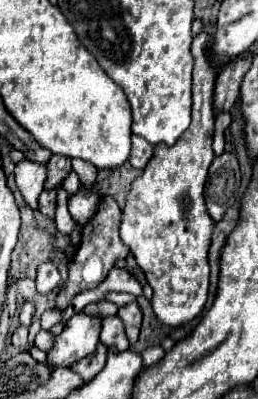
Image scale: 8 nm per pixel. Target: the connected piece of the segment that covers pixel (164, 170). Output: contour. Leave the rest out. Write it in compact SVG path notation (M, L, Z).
M201 32L195 36L191 44L191 54L193 54L193 114L191 114L191 126L183 136L173 146L159 144L155 146L153 158L143 170L139 178L133 180L131 190L125 198L125 208L121 214L121 240L129 246L131 254L135 256L139 268L143 270L149 286L153 288L153 298L151 298L151 308L155 316L167 324L167 326L179 326L183 322L193 320L205 306L207 300L207 290L209 290L209 264L207 264L207 250L211 244L211 232L215 222L209 218L205 210L205 180L207 180L207 170L213 160L213 124L215 124L215 114L213 114L213 88L215 88L215 78L217 72L207 56L207 42L209 34Z

